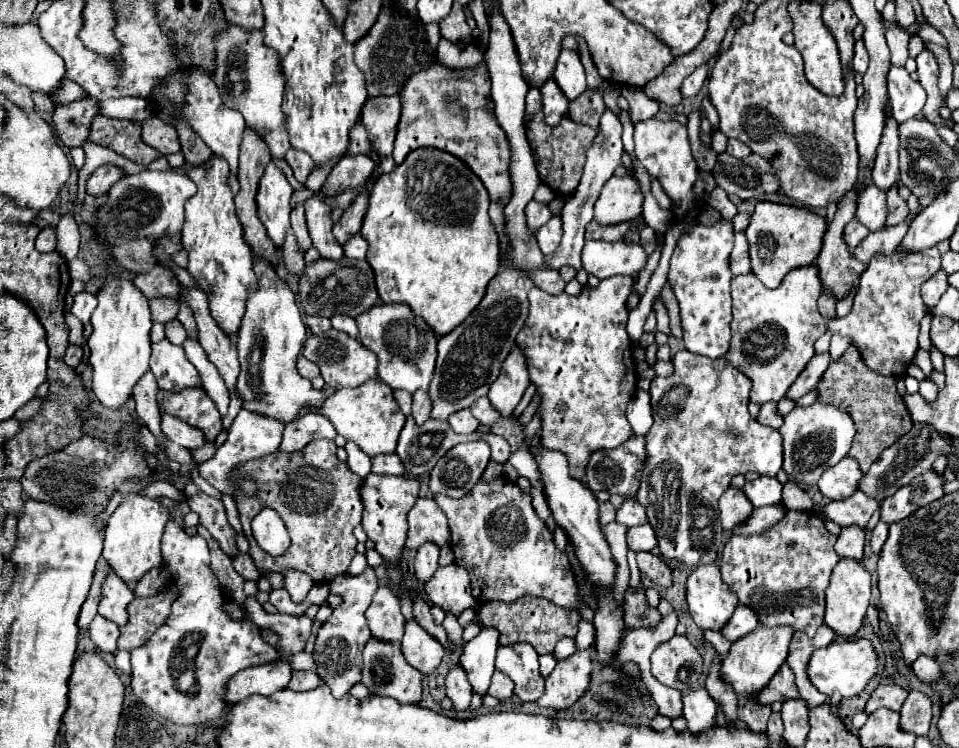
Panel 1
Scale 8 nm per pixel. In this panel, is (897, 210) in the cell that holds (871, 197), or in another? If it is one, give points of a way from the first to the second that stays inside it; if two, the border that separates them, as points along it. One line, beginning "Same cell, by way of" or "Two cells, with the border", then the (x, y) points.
Two cells, with the border (886, 226), (885, 221), (887, 216), (887, 193)

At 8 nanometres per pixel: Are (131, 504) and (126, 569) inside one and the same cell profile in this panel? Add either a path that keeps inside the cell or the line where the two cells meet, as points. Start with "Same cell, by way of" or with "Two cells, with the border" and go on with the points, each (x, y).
Same cell, by way of (119, 536)

